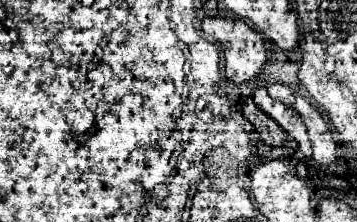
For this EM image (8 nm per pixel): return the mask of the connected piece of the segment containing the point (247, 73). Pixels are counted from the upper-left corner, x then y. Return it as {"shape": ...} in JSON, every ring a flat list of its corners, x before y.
{"shape":[[206,17,202,21,202,29,206,35,210,35,214,41,220,43,224,55,226,55,226,79,232,81,234,85,242,85,254,77,260,75,262,67,266,65,266,49,264,49,264,41,262,35,256,33,254,29,250,29,244,21,240,19,222,19,222,17]]}

